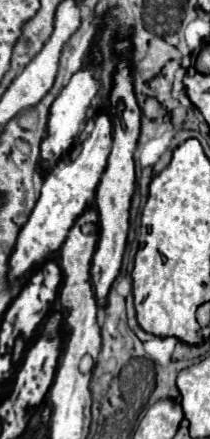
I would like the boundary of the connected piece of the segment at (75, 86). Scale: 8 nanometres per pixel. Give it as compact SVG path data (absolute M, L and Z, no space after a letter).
M81 69L77 71L69 85L61 91L61 95L55 99L53 107L51 107L51 115L49 115L49 137L41 143L41 167L49 169L53 161L57 161L61 155L65 155L71 147L71 143L75 141L77 133L79 133L79 125L85 117L85 111L91 103L93 97L97 97L97 91L99 91L99 81L93 77L93 71L91 69Z

